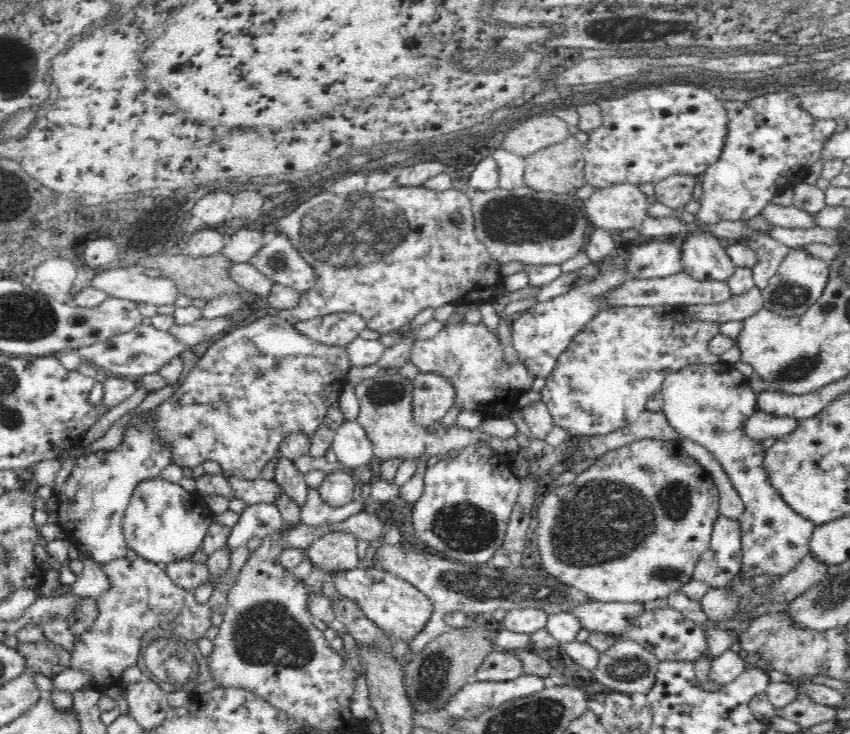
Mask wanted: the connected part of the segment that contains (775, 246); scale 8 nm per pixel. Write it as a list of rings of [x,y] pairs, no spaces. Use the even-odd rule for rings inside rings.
[[[755,232],[752,237],[740,240],[740,243],[747,244],[747,246],[756,250],[759,260],[752,269],[755,286],[760,289],[768,287],[768,280],[779,272],[784,258],[790,252],[790,248],[782,242],[772,239],[772,237],[766,235],[766,232]]]

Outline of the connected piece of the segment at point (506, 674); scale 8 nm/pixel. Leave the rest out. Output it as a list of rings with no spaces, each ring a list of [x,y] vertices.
[[[492,651],[478,667],[474,678],[480,682],[502,682],[522,675],[524,667],[516,653]]]

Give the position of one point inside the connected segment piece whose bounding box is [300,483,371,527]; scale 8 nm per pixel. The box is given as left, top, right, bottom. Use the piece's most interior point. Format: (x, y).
(315, 513)

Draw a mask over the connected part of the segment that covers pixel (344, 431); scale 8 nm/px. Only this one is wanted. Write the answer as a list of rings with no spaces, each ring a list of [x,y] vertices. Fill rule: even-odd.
[[[344,420],[336,430],[331,448],[346,468],[363,469],[375,461],[372,441],[357,420]]]

